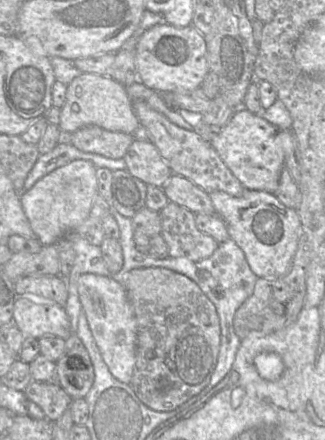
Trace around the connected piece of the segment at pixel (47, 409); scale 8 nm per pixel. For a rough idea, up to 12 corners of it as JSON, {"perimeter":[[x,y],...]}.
{"perimeter":[[33,380],[23,391],[51,422],[73,399],[56,383]]}

